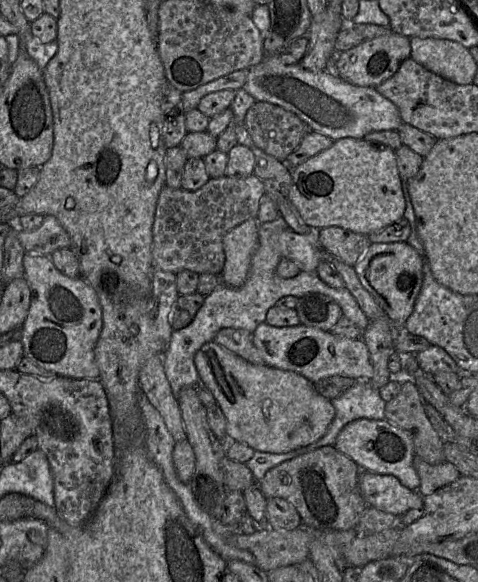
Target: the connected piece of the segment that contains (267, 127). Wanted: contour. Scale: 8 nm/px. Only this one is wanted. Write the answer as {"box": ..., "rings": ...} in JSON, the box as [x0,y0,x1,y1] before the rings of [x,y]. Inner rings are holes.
{"box":[243,101,312,162],"rings":[[[256,101],[243,125],[260,150],[285,162],[312,129],[297,115],[273,103]]]}

